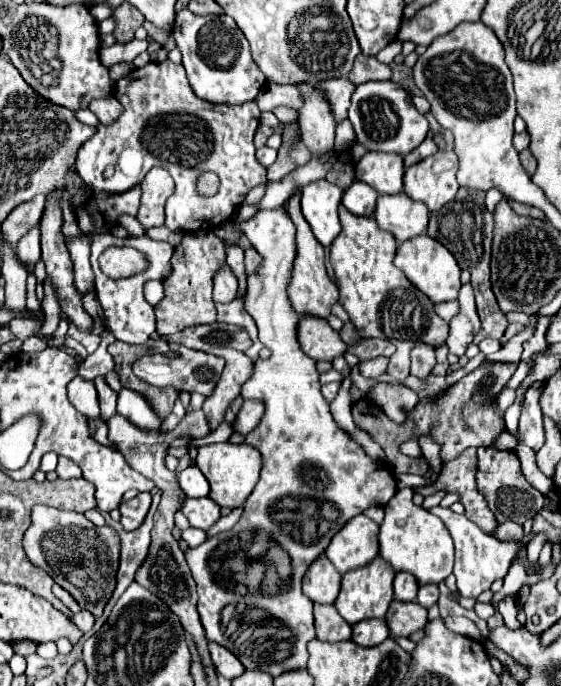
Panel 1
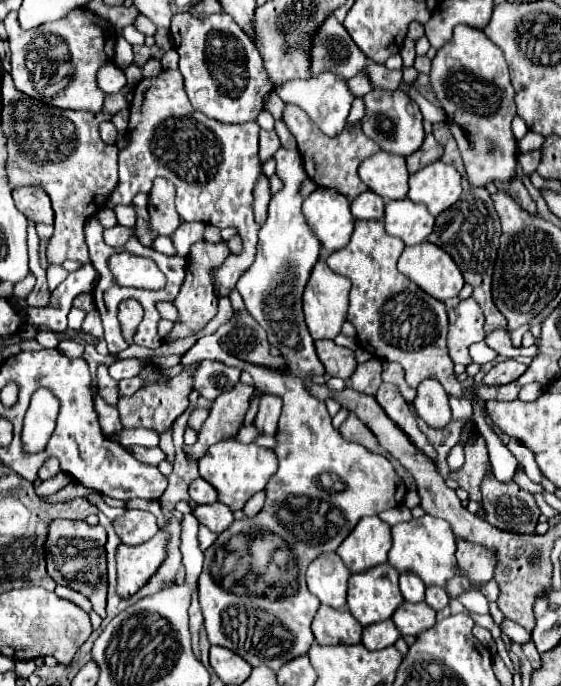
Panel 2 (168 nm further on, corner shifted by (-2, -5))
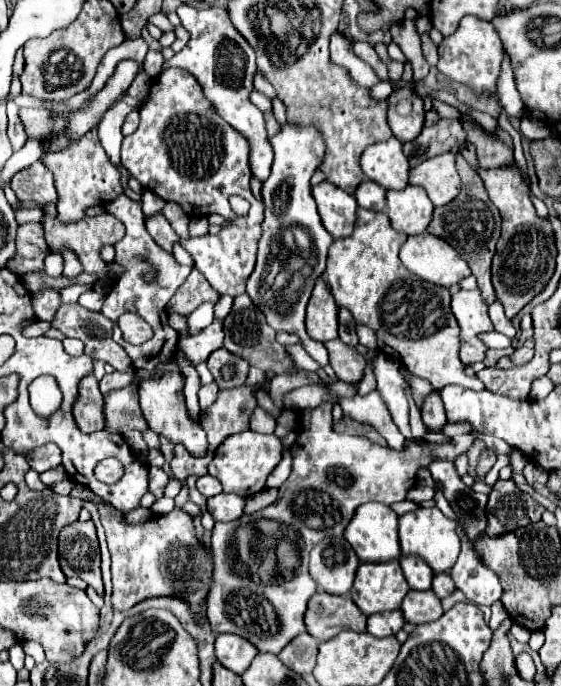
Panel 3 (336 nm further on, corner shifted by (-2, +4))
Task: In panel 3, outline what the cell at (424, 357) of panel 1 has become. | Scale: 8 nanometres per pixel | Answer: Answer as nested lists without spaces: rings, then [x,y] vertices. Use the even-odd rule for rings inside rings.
[[[431,391],[421,407],[421,415],[423,415],[423,423],[429,427],[429,431],[441,431],[447,425],[447,417],[445,417],[445,407],[441,405],[441,397],[437,397],[439,391]]]

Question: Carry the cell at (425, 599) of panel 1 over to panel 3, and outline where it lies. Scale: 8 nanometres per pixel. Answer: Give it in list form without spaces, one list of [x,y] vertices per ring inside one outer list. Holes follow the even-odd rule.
[[[437,573],[437,575],[433,577],[433,587],[431,587],[431,591],[433,591],[439,599],[443,599],[443,597],[447,597],[449,593],[455,591],[455,585],[453,585],[453,581],[451,581],[451,577],[449,577],[447,573]]]

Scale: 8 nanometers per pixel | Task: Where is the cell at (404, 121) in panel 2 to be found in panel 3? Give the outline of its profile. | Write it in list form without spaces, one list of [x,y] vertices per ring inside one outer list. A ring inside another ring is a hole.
[[[399,89],[389,95],[389,113],[387,121],[393,131],[393,137],[401,143],[409,143],[419,137],[423,129],[423,99],[409,89]]]

